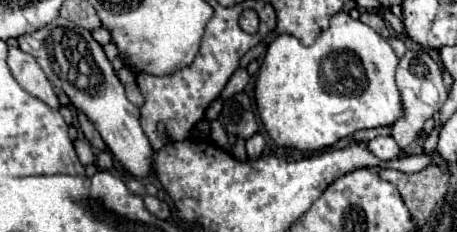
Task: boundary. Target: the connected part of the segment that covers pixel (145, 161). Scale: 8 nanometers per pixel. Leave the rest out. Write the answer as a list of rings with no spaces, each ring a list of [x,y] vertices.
[[[56,18],[44,28],[18,38],[20,50],[36,58],[48,80],[62,88],[72,104],[80,108],[96,126],[110,152],[134,176],[146,176],[152,170],[152,148],[140,128],[140,110],[126,98],[124,86],[116,78],[102,46],[94,40],[90,30],[76,26],[70,20]]]

